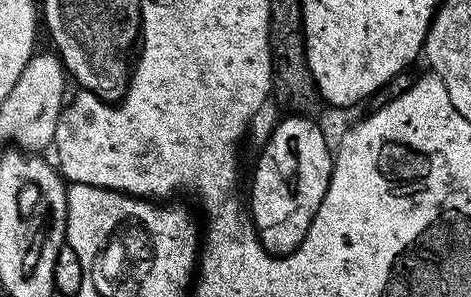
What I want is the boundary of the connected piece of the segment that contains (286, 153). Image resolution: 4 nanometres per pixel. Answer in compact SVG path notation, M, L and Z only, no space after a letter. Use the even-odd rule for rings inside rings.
M287 114L284 120L271 132L267 145L259 152L259 161L255 164L255 177L251 180L251 200L249 196L249 215L255 221L255 232L265 250L273 256L287 256L309 234L309 226L325 198L325 190L329 190L331 166L333 163L332 145L327 145L321 129L315 125L314 119Z

